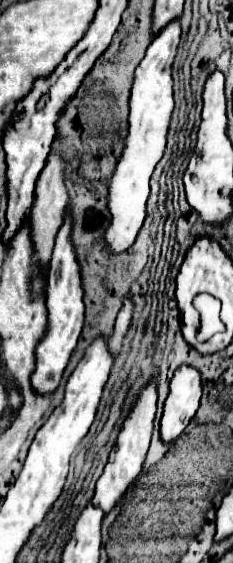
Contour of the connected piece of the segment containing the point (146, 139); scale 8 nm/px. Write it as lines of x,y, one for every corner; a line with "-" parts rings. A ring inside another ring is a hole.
173,19
167,23
161,33
151,41
143,61
135,71
135,81
129,99
129,137
123,149
123,155
117,163
115,175
109,185
109,211
111,225
105,233
107,245
119,253
125,251
137,237
145,221
145,203
149,197
149,181
155,171
155,165
161,161
167,143
167,131
173,113
173,59
177,55
181,37
181,21

